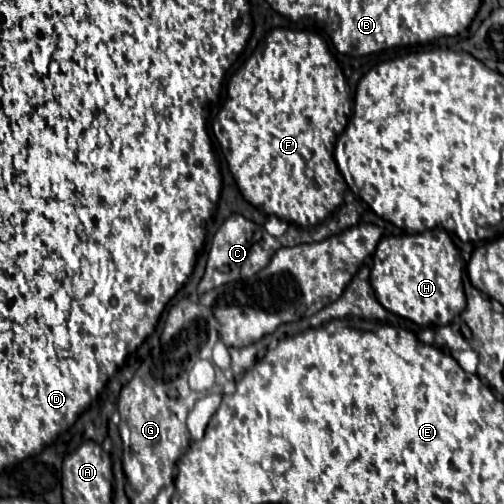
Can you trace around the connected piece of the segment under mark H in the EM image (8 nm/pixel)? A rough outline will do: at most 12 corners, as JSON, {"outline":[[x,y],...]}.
{"outline":[[446,230],[386,236],[370,284],[386,310],[446,326],[466,308]]}

